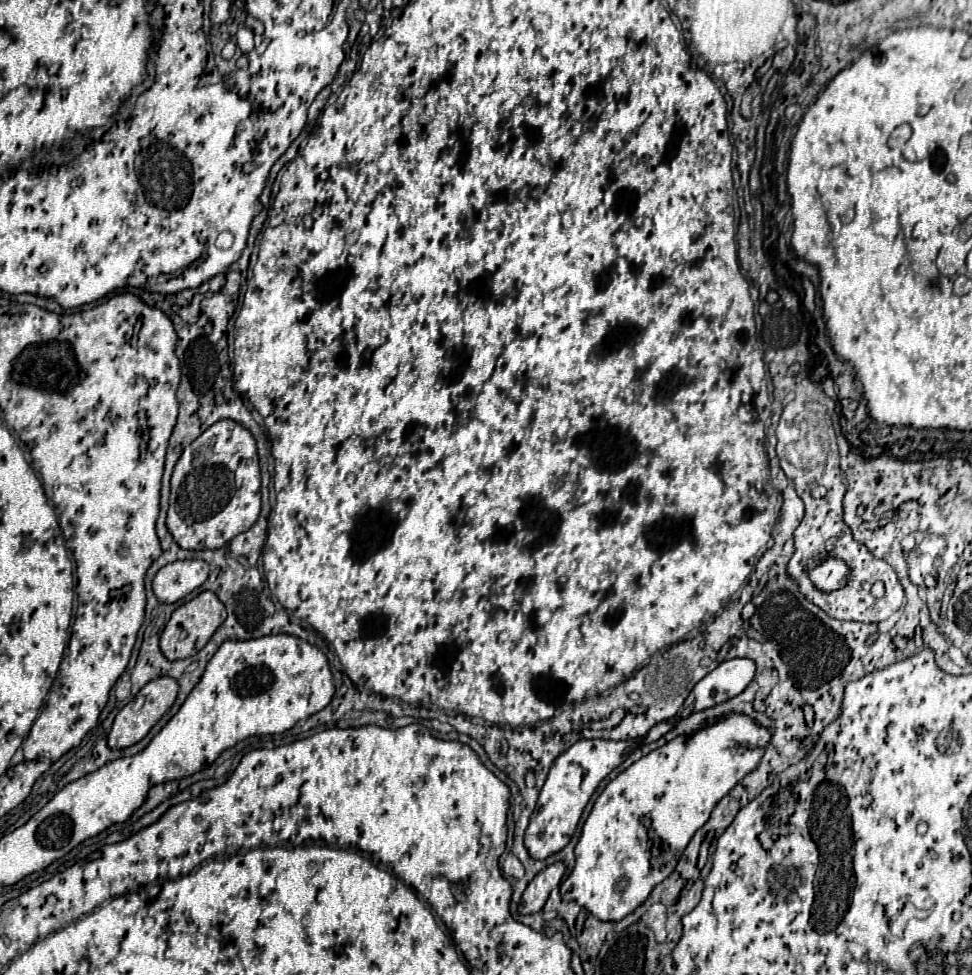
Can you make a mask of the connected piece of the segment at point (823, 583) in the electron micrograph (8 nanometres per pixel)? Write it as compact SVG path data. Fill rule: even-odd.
M827 559L825 563L817 565L817 567L811 567L809 569L809 575L811 575L811 581L823 589L823 591L833 591L833 589L839 589L841 583L843 583L843 577L847 575L847 565L841 561L841 559Z

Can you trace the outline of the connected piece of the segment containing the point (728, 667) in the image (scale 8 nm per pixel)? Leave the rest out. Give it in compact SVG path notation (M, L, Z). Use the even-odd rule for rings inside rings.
M735 657L719 663L709 675L705 675L687 699L694 701L699 711L712 707L715 703L723 703L729 697L739 695L755 675L755 661L747 657Z

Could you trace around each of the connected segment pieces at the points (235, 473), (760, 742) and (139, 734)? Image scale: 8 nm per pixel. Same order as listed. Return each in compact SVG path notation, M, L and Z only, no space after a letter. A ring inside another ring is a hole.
M221 419L183 449L173 469L167 529L181 549L219 549L257 521L259 487L259 461L251 431L233 419Z
M725 713L721 721L705 723L693 735L679 735L665 743L663 747L651 751L649 755L635 761L629 769L617 775L597 797L585 825L581 831L581 839L575 847L575 867L571 875L561 883L561 899L575 901L585 907L591 915L601 921L619 921L635 907L639 907L651 893L651 889L661 883L675 867L675 857L685 849L693 833L709 819L711 809L727 795L749 771L753 771L771 739L771 731L759 725L745 713ZM641 817L651 819L653 831L659 835L661 843L673 853L673 857L661 865L661 857L657 857L657 849L653 849L647 839L647 829L639 821Z
M157 677L157 681L149 681L149 685L145 685L145 689L141 689L133 701L129 701L115 717L113 727L107 735L107 745L111 749L125 749L137 741L141 741L149 729L167 713L167 709L173 705L175 697L177 697L177 681L173 681L171 677Z

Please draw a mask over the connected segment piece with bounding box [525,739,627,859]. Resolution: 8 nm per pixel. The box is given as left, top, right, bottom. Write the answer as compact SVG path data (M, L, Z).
M587 739L573 743L565 753L561 753L561 757L557 757L557 761L553 761L525 831L525 847L533 859L545 859L569 843L589 797L599 787L599 783L623 761L625 749L627 741Z

